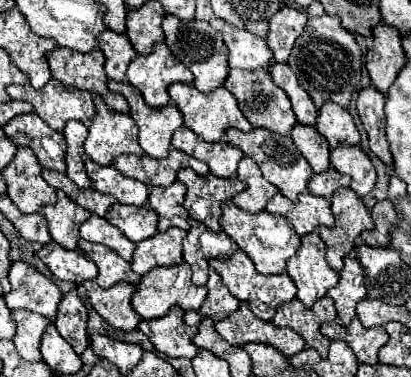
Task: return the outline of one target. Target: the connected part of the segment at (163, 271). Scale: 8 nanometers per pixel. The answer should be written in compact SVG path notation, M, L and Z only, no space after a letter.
M177 264L169 268L155 268L149 274L143 276L143 280L137 284L137 292L133 294L133 310L145 318L159 318L165 312L169 312L171 306L181 306L183 310L199 310L207 298L207 288L205 286L195 286L191 282L191 270L189 264Z

